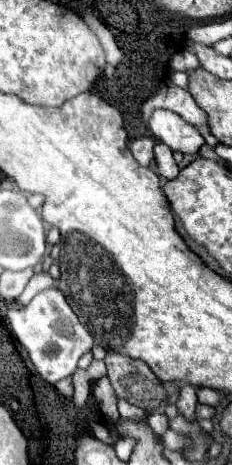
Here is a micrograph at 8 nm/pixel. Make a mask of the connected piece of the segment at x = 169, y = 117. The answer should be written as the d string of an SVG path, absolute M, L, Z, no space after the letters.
M154 109L148 119L148 129L172 151L194 155L204 145L204 137L196 131L196 127L168 109Z

